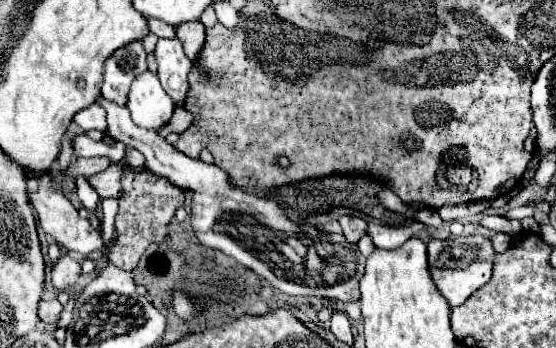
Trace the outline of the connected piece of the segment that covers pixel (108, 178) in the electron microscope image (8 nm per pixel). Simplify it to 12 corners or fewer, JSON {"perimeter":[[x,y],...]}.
{"perimeter":[[127,155],[87,181],[99,199],[121,197]]}

